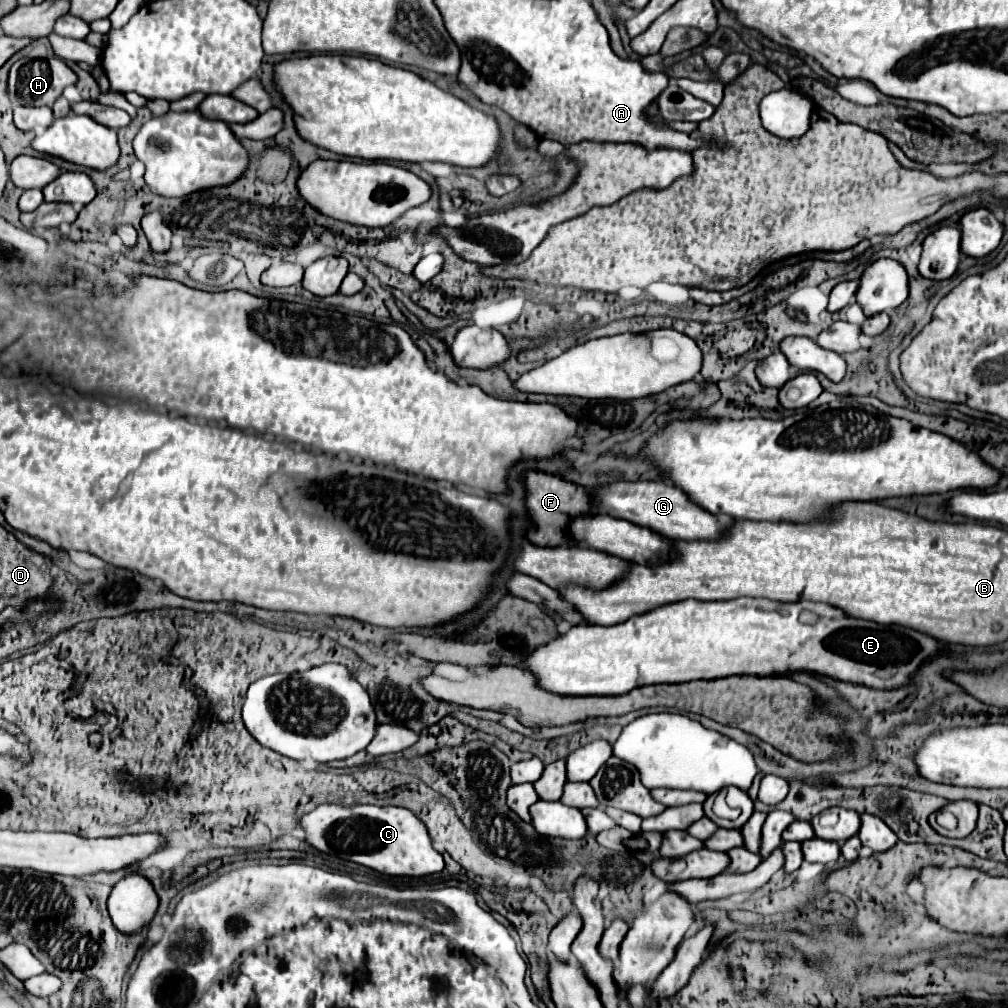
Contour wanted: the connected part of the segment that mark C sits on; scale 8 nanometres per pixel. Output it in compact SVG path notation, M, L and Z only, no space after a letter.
M322 804L302 816L306 840L320 852L336 854L388 876L428 876L444 868L442 854L434 850L430 834L418 816L398 806L330 806Z

